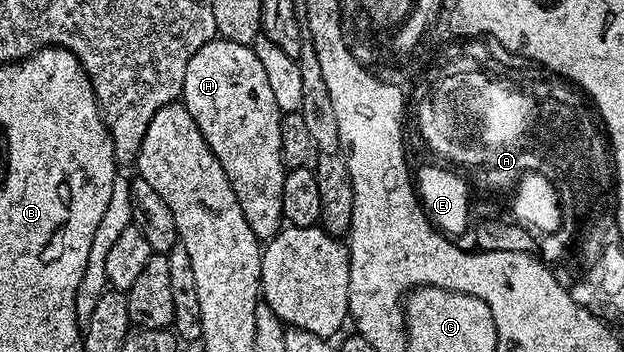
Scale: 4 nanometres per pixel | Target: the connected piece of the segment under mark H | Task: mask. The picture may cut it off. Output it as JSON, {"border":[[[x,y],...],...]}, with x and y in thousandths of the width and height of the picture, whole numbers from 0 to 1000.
{"border":[[[351,105],[324,128],[298,185],[292,290],[356,469],[394,639],[412,679],[438,679],[452,653],[452,526],[458,494],[449,443],[452,324],[402,131]]]}

